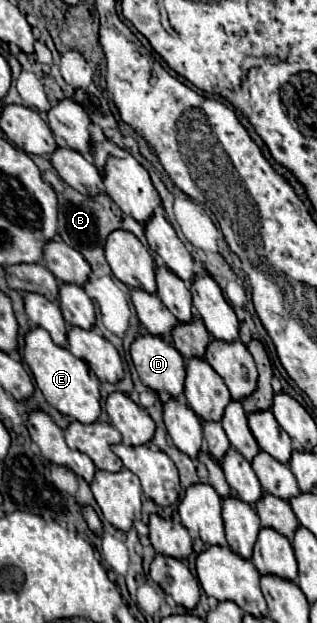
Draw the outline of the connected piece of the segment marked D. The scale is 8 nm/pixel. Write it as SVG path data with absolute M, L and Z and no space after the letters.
M142 334L134 340L130 354L144 386L154 390L156 394L164 392L172 398L182 396L186 362L172 344L168 344L160 336Z

